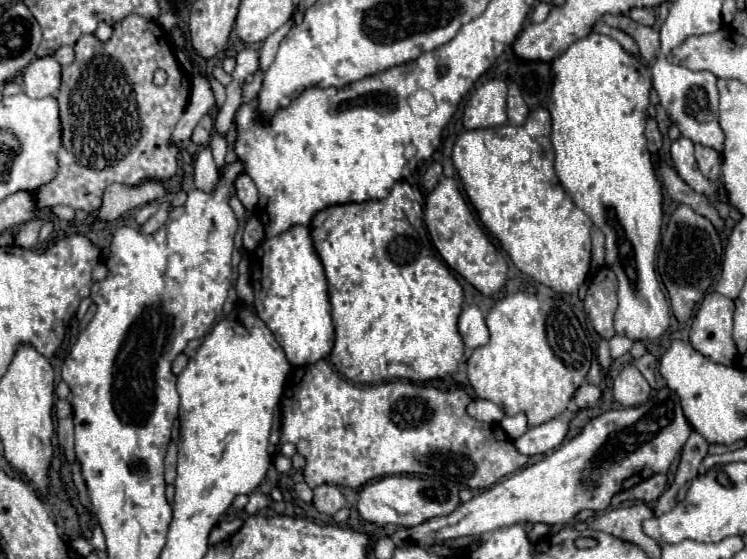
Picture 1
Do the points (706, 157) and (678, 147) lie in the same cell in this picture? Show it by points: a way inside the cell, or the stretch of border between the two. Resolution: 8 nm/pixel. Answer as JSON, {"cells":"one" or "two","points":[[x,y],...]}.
{"cells":"two","points":[[694,143],[694,155],[699,170],[703,173],[703,176],[706,176],[709,180],[718,183]]}

